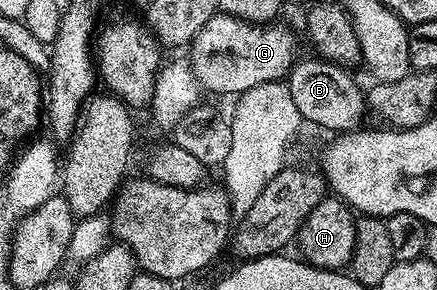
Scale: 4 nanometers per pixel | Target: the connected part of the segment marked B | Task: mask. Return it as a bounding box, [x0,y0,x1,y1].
[286,59,367,134]

